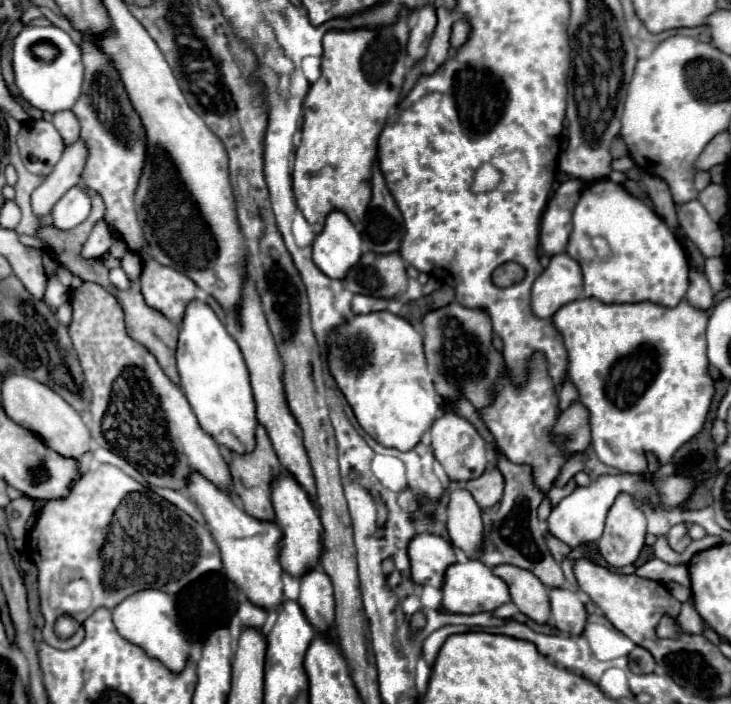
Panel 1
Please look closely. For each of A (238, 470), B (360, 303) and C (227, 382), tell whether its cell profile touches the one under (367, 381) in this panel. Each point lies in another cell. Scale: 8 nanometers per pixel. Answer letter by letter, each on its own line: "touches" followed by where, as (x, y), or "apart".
A: apart
B: touches (371, 312)
C: apart

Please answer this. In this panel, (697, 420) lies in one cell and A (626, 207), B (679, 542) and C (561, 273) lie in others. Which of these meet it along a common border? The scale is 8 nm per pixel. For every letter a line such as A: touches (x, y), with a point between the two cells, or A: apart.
A: touches (633, 302)
B: apart
C: touches (565, 303)

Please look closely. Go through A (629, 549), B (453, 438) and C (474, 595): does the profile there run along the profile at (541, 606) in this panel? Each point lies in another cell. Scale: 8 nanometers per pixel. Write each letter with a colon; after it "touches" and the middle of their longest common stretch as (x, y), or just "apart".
A: apart
B: apart
C: touches (503, 581)

